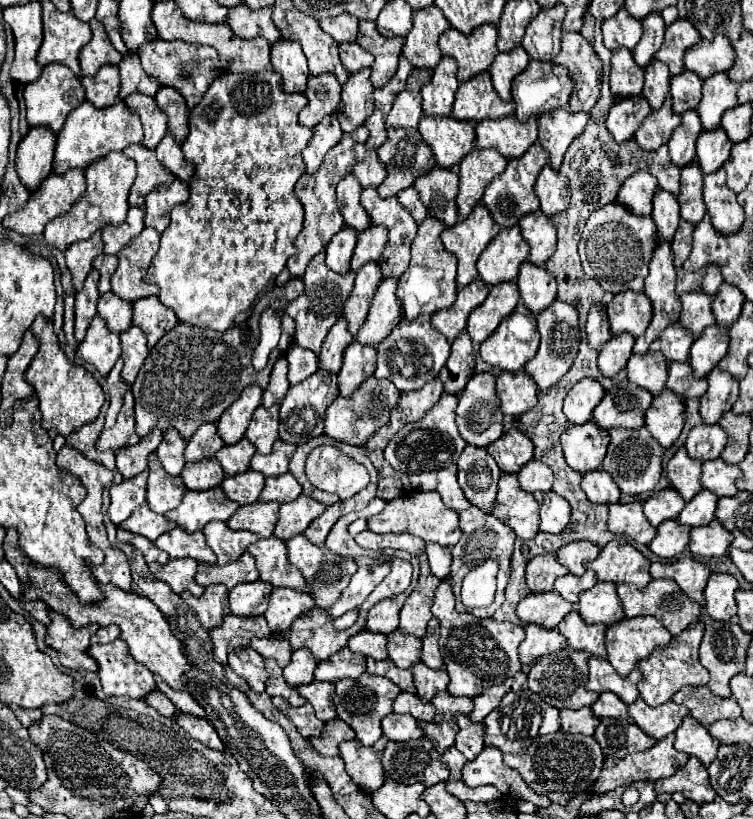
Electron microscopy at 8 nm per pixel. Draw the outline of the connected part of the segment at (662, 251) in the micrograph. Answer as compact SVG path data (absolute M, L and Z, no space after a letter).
M656 238L656 252L652 256L650 274L646 276L646 288L644 288L644 294L648 294L648 298L654 304L654 316L644 336L636 338L634 344L636 354L644 354L668 324L678 322L682 304L674 290L674 284L676 284L676 270L670 242L660 242Z

